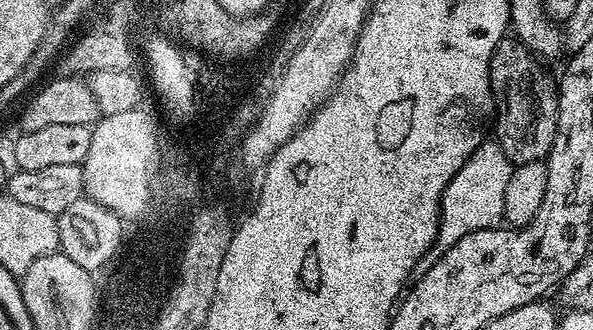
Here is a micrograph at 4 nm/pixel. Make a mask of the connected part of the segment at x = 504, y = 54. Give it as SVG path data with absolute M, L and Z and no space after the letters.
M504 38L496 46L490 63L490 88L494 91L496 101L496 128L498 135L496 141L503 148L514 166L545 161L550 155L554 139L558 133L558 110L556 107L556 84L553 79L546 77L546 72L541 68L539 57L531 52L527 44L517 38Z

